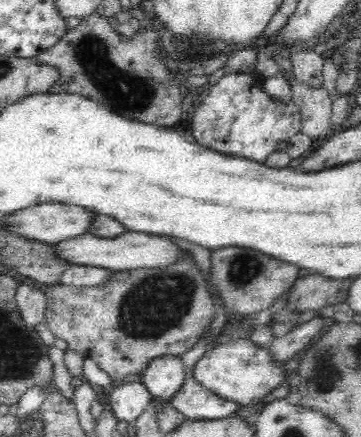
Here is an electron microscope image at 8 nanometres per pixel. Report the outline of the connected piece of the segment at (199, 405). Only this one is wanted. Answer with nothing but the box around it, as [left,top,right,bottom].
[170,343,238,421]

